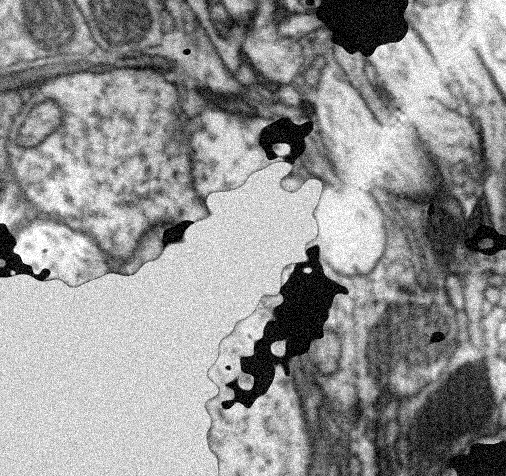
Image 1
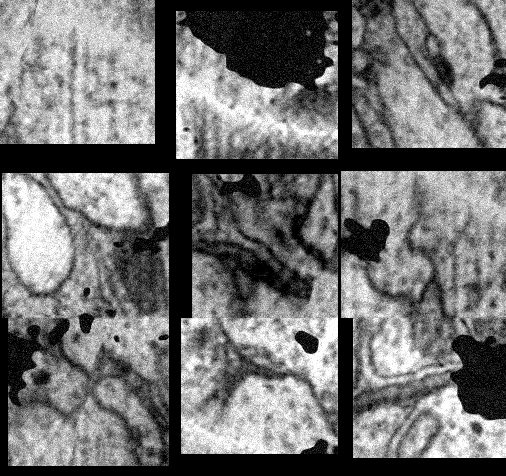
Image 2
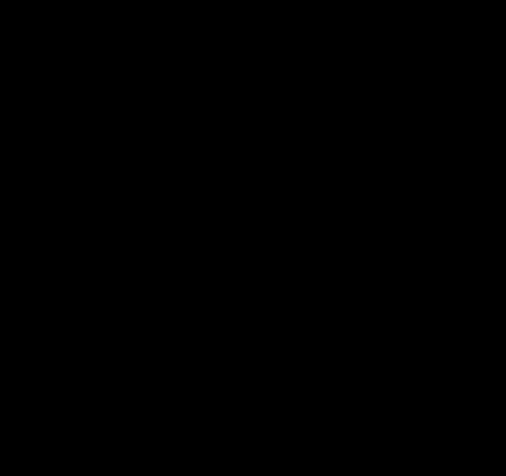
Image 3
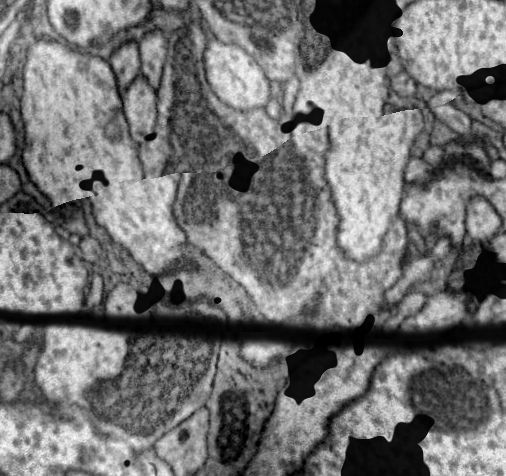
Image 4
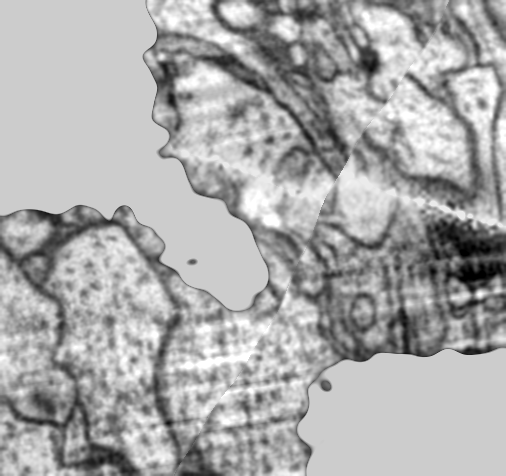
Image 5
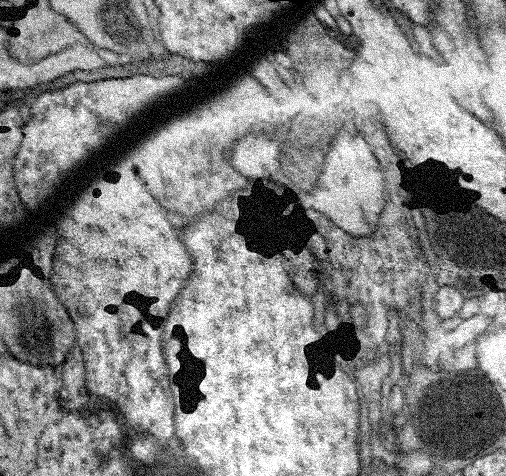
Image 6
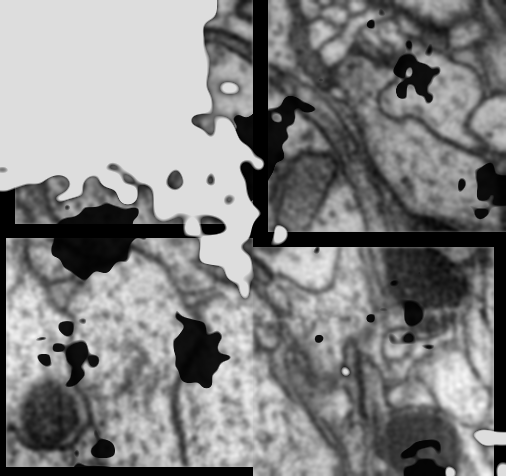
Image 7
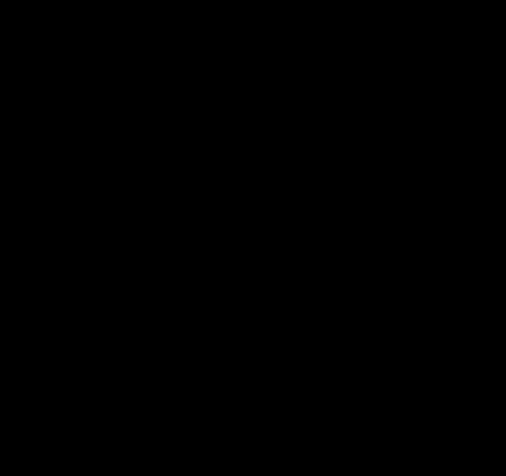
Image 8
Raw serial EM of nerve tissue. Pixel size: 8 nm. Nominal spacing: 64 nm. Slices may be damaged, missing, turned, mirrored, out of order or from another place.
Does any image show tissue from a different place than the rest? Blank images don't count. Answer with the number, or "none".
4

